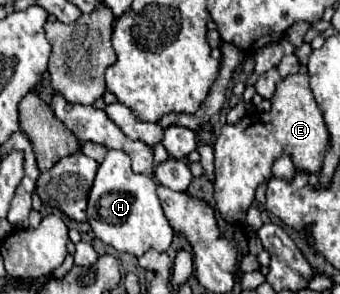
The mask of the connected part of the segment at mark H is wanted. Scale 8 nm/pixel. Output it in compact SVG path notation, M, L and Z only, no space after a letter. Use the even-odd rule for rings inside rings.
M107 151L105 161L97 169L97 177L89 193L87 215L97 239L115 247L117 251L125 251L135 257L141 257L149 249L163 253L173 239L173 229L163 215L155 181L151 177L133 173L131 159L125 151Z

